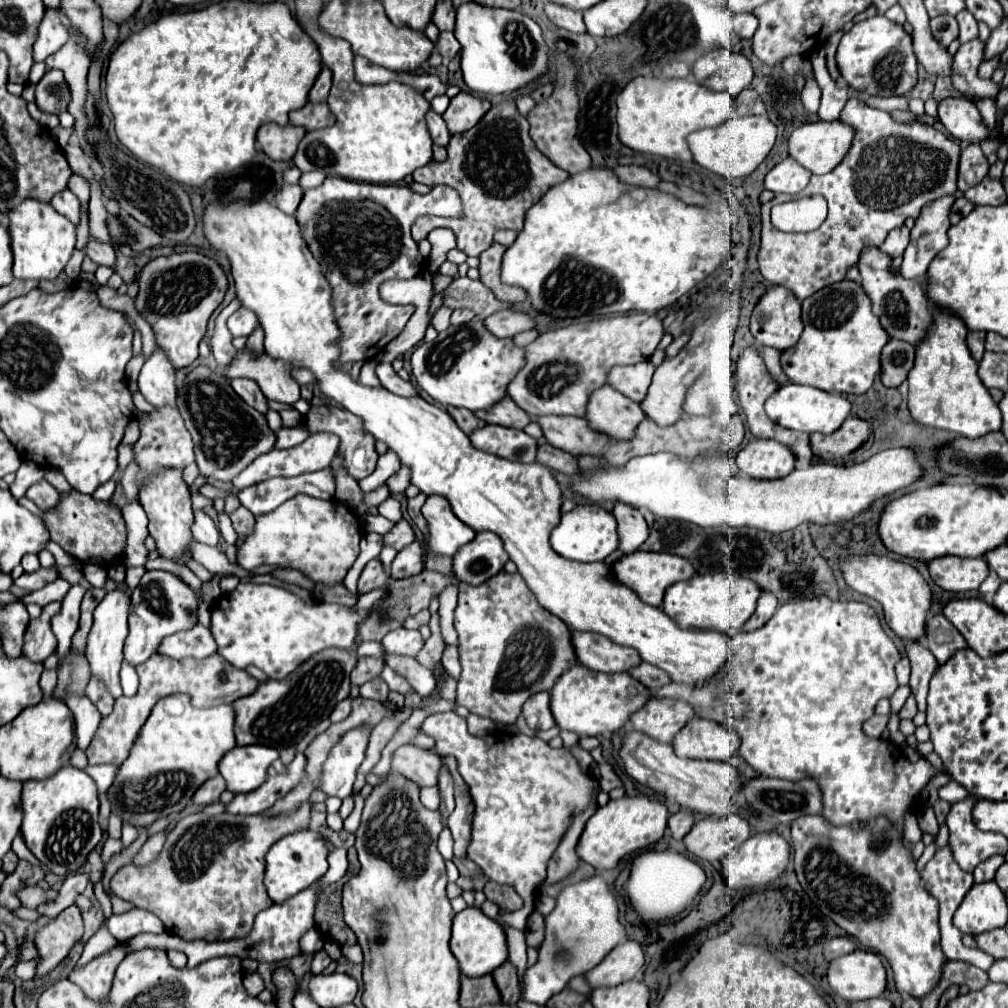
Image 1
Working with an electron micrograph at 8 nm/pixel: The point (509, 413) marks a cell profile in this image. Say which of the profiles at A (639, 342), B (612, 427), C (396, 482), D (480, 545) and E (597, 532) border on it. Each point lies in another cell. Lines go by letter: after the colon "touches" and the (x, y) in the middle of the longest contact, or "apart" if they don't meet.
A: touches (520, 406)
B: apart
C: apart
D: apart
E: apart

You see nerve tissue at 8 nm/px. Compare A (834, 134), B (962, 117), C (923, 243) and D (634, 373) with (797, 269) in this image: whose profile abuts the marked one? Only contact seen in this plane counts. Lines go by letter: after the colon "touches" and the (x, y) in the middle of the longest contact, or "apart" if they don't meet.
A: touches (847, 149)
B: touches (953, 137)
C: touches (931, 201)
D: apart

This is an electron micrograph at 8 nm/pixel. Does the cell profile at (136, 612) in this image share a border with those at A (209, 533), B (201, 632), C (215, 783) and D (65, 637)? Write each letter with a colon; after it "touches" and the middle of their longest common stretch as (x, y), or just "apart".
A: apart
B: touches (174, 633)
C: apart
D: apart

